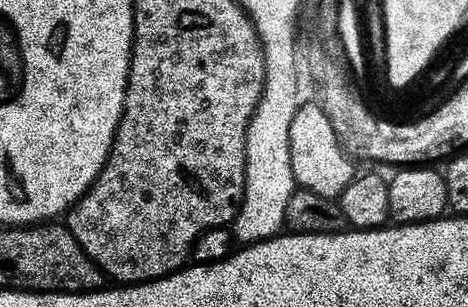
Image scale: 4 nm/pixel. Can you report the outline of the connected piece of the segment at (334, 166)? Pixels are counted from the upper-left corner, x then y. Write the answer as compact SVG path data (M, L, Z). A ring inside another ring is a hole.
M313 100L303 101L299 105L296 116L292 116L292 128L288 128L290 141L290 159L292 160L292 176L301 189L320 192L320 196L337 199L344 188L356 176L355 163L351 155L342 149L342 141L332 128L324 108L320 108Z

